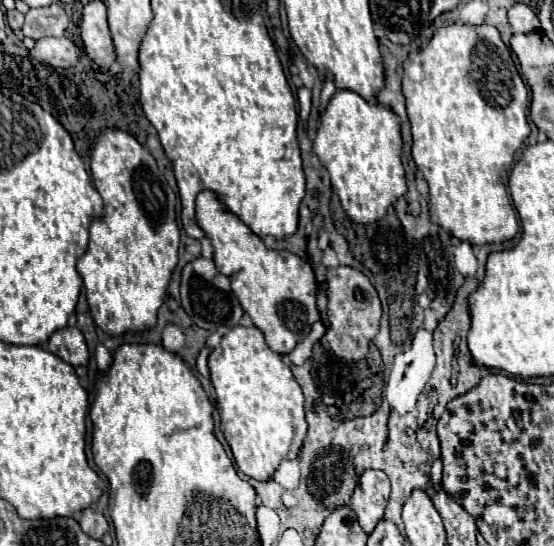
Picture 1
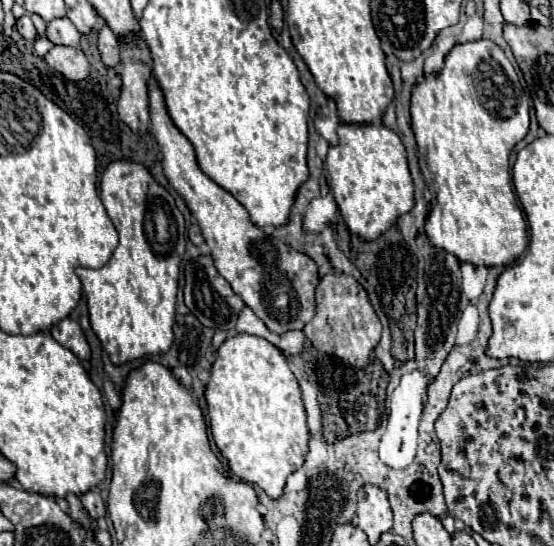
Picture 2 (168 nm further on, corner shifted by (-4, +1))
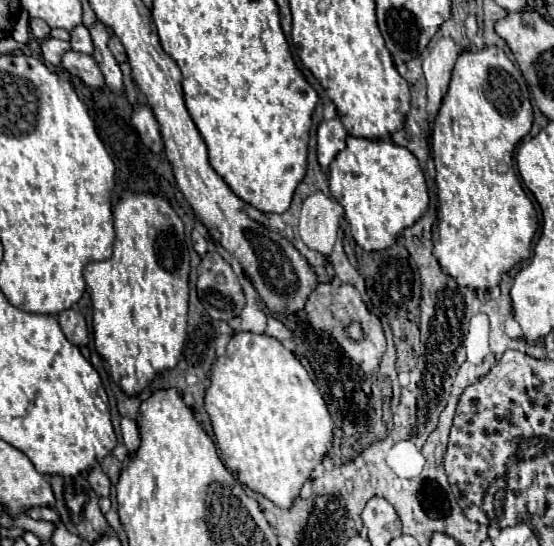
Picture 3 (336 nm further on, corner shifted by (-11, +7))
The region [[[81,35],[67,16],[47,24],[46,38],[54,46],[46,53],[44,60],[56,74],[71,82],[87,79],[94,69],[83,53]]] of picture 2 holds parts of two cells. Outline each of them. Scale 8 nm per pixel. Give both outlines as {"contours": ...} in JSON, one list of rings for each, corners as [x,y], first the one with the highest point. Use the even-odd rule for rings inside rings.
{"contours":[[[[65,16],[60,19],[53,19],[47,24],[46,38],[54,45],[62,45],[80,48],[82,47],[81,35],[77,27],[73,26],[73,22]]],[[[54,45],[46,53],[44,60],[56,74],[61,74],[62,78],[71,82],[83,81],[92,74],[94,69],[94,65],[89,65],[83,50],[83,47]]]]}

